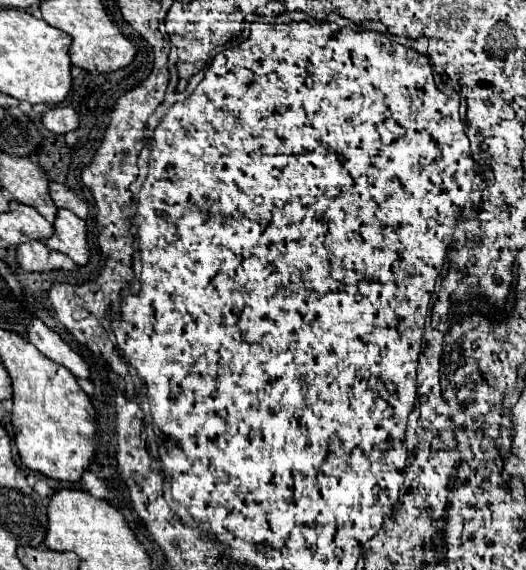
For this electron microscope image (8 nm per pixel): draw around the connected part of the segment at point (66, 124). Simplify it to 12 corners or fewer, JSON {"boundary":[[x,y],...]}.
{"boundary":[[53,107],[41,123],[51,133],[77,129],[79,115],[73,107]]}

